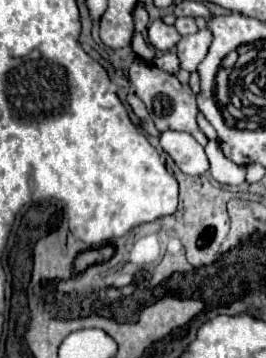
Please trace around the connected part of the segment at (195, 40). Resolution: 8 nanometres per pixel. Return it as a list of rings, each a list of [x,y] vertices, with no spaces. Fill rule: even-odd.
[[[199,17],[197,19],[197,25],[199,25],[199,31],[195,35],[181,37],[181,41],[176,45],[180,67],[190,73],[197,71],[199,63],[207,55],[209,43],[211,43],[211,31],[205,27],[207,21],[203,17]]]

